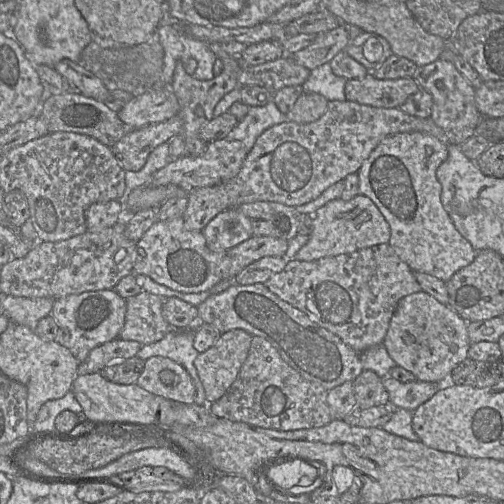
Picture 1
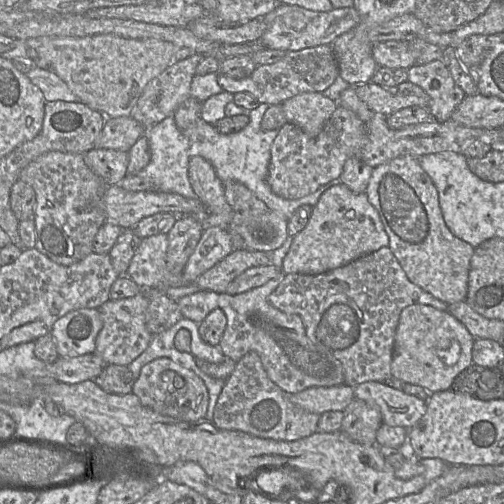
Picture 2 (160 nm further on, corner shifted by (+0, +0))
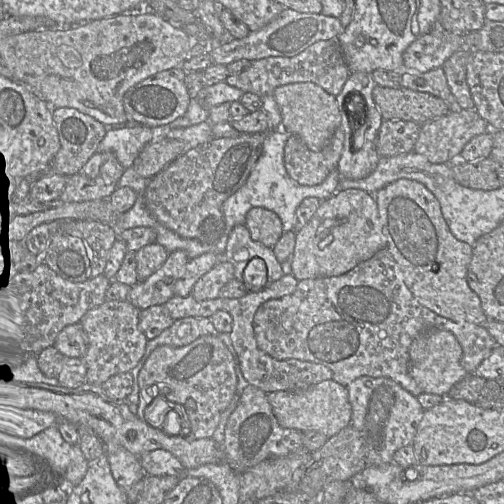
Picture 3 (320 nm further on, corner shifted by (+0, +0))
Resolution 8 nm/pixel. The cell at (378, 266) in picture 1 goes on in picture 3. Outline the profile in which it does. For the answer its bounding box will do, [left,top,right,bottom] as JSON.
[253,247,497,397]

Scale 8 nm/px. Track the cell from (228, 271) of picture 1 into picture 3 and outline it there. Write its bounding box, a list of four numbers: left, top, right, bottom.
[190,257,234,301]

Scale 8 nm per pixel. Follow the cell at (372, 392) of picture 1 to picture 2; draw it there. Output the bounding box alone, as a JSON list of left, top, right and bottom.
[340,397,382,445]

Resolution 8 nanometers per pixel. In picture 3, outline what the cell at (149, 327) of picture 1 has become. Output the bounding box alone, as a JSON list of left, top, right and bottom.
[80,300,148,386]

